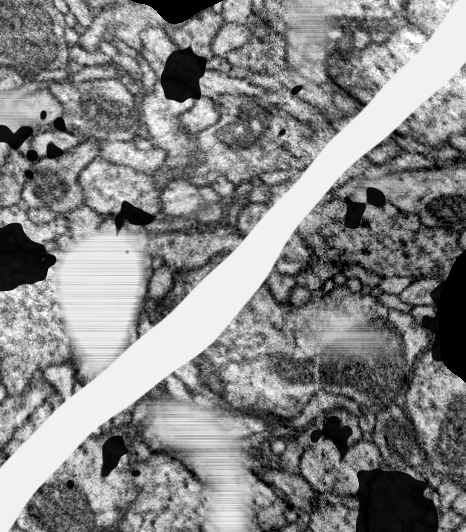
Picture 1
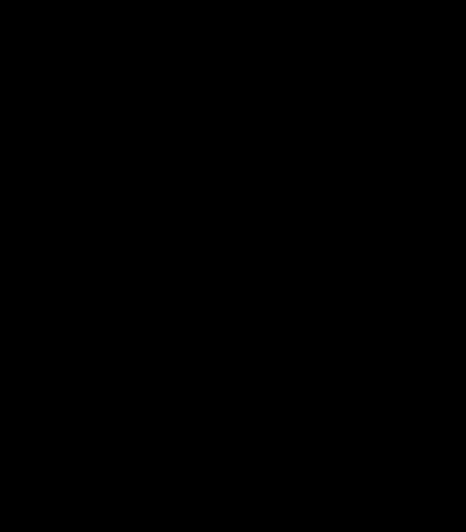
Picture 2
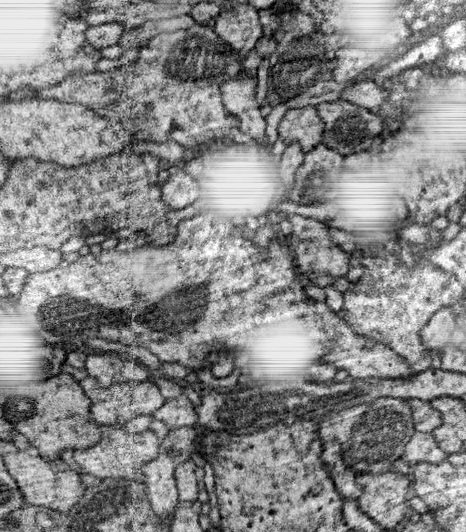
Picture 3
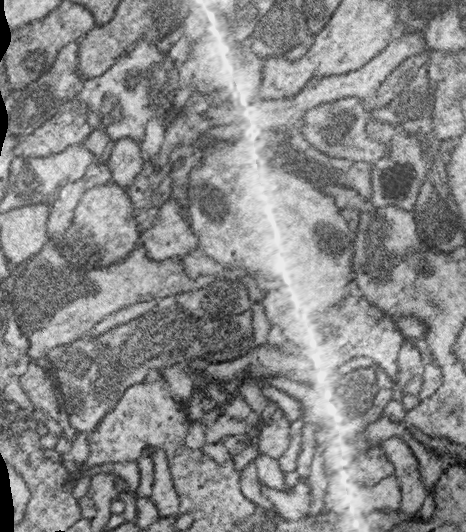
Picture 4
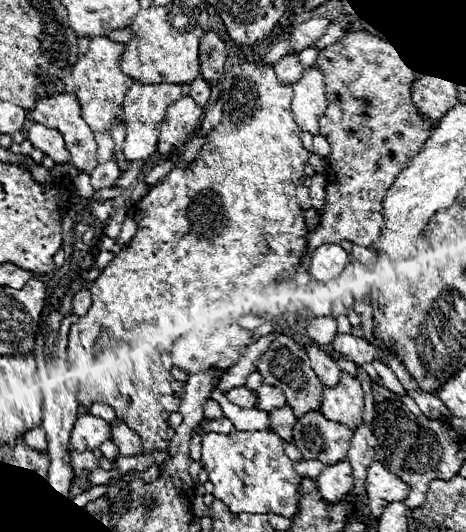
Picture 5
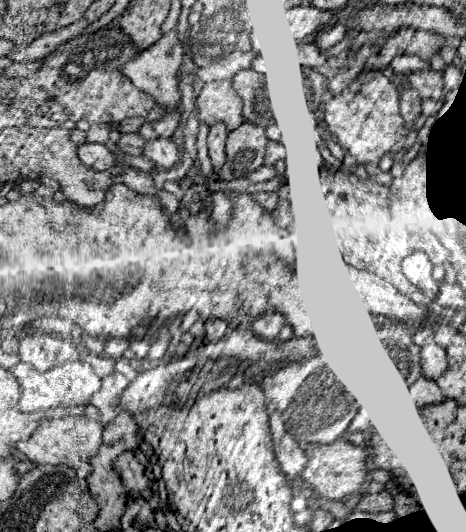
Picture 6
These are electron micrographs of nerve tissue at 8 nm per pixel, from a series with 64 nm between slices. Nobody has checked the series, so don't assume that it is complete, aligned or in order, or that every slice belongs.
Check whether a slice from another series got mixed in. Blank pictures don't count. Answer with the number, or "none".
4

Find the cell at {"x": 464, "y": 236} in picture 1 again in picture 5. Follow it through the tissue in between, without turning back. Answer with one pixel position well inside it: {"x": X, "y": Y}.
{"x": 434, "y": 92}

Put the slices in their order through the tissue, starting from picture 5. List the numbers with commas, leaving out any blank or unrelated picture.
5, 3, 6, 1

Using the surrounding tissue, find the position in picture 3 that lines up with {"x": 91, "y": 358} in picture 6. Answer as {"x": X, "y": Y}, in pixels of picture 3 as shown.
{"x": 154, "y": 377}

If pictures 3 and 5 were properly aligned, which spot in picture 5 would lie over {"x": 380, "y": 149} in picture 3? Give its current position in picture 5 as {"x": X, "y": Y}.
{"x": 281, "y": 444}

